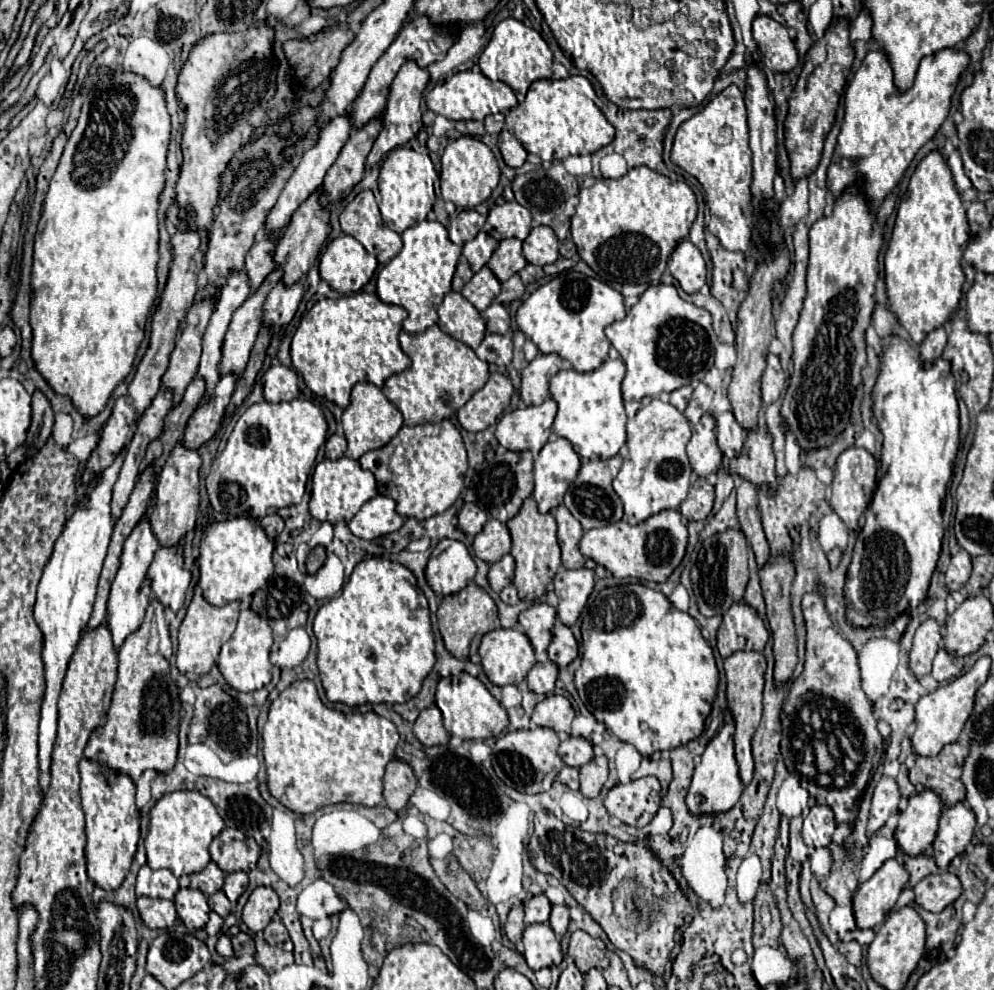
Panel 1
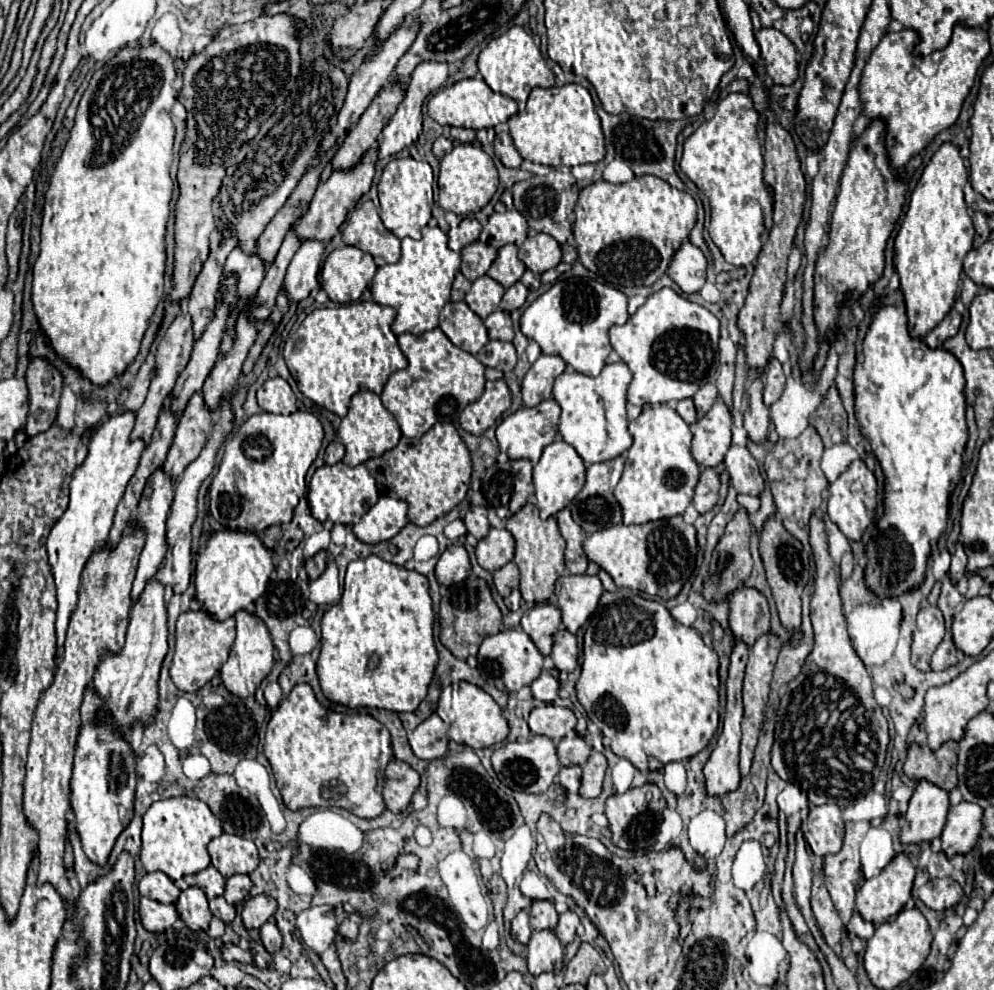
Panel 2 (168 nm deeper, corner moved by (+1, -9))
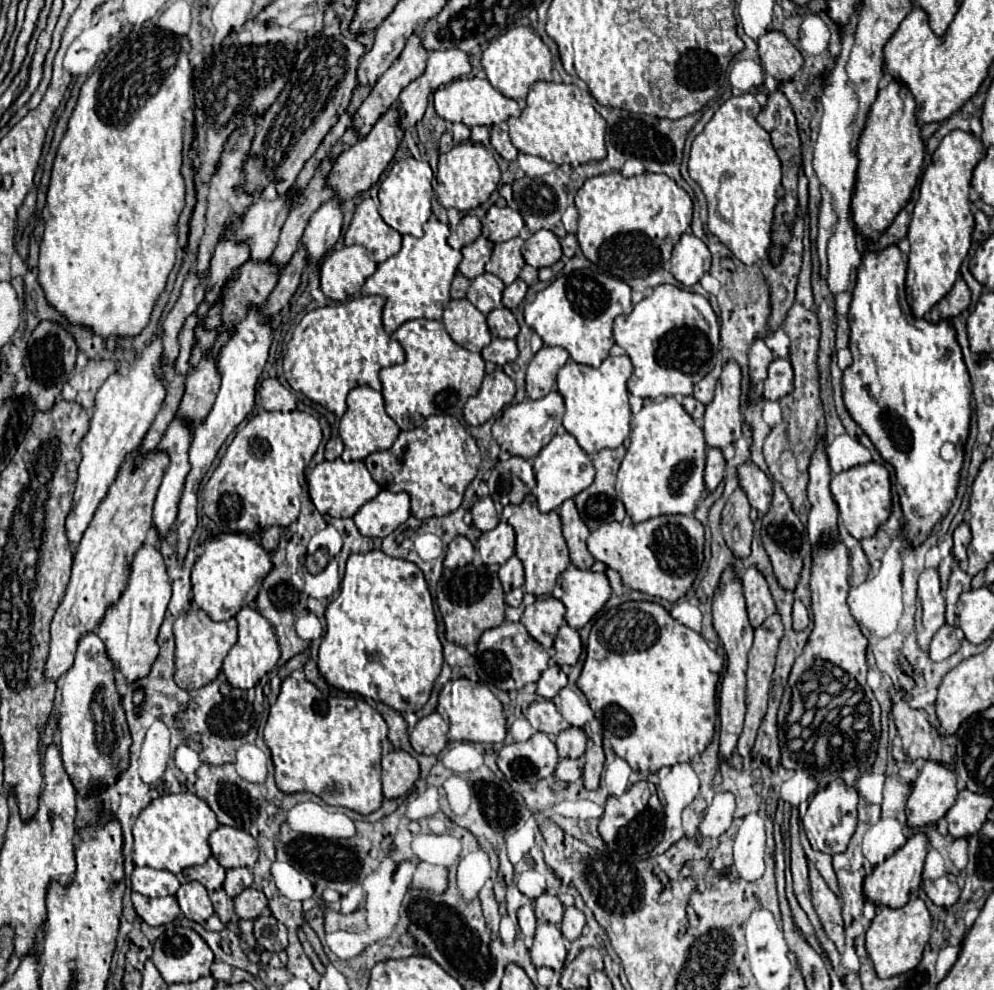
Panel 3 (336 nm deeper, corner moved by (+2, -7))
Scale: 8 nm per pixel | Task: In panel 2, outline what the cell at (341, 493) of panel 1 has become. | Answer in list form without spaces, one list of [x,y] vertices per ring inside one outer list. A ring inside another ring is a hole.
[[[338,462],[334,466],[322,466],[314,472],[310,486],[308,486],[308,504],[310,512],[320,522],[332,522],[332,524],[344,524],[352,526],[356,524],[374,504],[378,502],[378,490],[376,482],[366,470],[366,466],[350,468],[344,462]]]

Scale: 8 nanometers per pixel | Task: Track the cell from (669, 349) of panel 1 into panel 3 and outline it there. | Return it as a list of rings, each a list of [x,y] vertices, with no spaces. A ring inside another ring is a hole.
[[[661,284],[653,292],[633,306],[633,312],[627,316],[617,316],[613,322],[613,338],[627,352],[633,362],[633,374],[627,382],[627,388],[633,396],[639,398],[657,398],[657,396],[689,396],[693,394],[695,384],[715,366],[719,340],[713,338],[709,322],[693,306],[691,292],[681,290],[673,284]]]

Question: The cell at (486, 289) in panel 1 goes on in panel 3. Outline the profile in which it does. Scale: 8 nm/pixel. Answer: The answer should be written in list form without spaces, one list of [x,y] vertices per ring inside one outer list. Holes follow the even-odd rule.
[[[481,274],[477,276],[469,290],[467,290],[467,300],[475,304],[483,314],[489,314],[495,308],[501,308],[501,294],[503,294],[505,284],[493,276],[493,274]]]

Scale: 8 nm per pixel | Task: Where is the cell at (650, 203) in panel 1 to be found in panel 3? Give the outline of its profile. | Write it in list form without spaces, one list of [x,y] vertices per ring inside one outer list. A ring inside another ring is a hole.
[[[619,172],[591,176],[575,194],[575,206],[579,210],[577,240],[585,258],[591,260],[595,266],[599,266],[605,274],[621,280],[645,278],[651,272],[665,268],[671,258],[673,244],[689,228],[693,214],[693,202],[689,194],[683,188],[679,188],[669,176],[651,174],[651,172],[633,178],[625,178]]]

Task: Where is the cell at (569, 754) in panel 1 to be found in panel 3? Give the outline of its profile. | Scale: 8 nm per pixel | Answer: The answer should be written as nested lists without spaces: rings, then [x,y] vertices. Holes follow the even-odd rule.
[[[567,728],[557,736],[555,746],[561,758],[579,758],[585,754],[585,742],[587,738],[581,728]]]

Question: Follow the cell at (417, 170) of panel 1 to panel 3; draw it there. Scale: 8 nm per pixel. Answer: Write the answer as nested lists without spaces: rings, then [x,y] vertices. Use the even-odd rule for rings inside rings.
[[[413,156],[405,160],[397,160],[385,180],[379,184],[378,198],[381,202],[379,212],[381,218],[395,228],[401,234],[411,234],[411,236],[423,236],[423,224],[431,216],[431,200],[433,200],[433,188],[431,188],[431,166],[429,162],[415,160]]]

